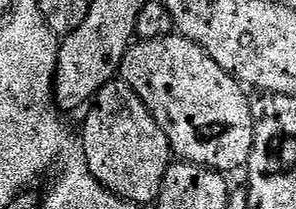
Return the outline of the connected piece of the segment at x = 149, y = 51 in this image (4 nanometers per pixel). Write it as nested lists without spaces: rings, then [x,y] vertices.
[[[179,33],[149,42],[137,41],[124,51],[122,78],[163,128],[177,159],[192,162],[195,166],[207,166],[217,172],[247,167],[256,139],[253,103],[252,106],[248,103],[245,87],[224,71],[198,43]]]

